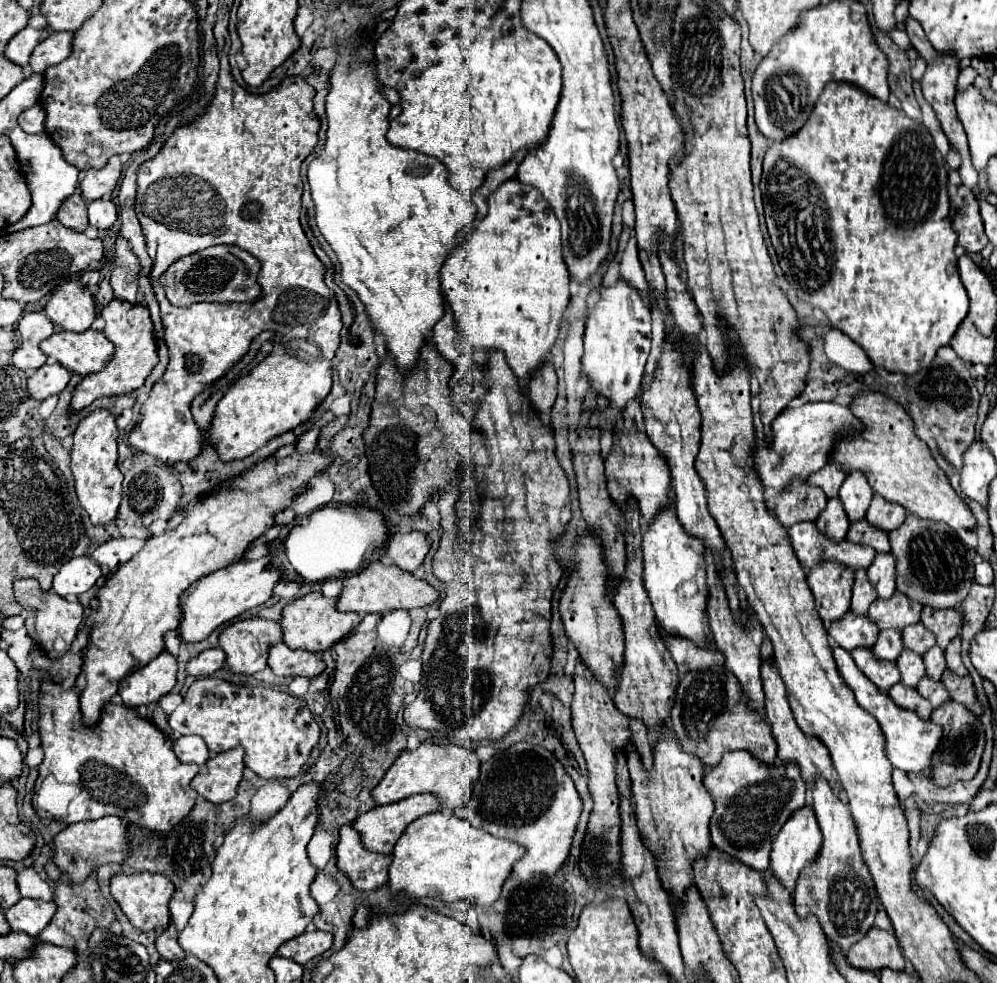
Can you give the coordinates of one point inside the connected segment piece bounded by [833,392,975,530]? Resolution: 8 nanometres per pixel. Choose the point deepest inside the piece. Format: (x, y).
(899, 467)

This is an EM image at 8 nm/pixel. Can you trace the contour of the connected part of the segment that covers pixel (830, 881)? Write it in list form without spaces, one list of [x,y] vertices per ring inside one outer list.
[[[815,778],[811,788],[813,808],[823,832],[823,844],[817,858],[801,870],[795,886],[797,914],[815,914],[827,938],[847,950],[853,942],[863,938],[863,934],[873,926],[877,914],[877,892],[869,868],[861,856],[857,826],[853,822],[849,804],[845,798],[837,796],[825,778]]]

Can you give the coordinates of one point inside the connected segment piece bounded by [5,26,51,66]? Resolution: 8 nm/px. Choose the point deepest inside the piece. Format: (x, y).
(19, 49)

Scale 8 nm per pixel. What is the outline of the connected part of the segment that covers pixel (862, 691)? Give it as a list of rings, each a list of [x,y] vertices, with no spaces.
[[[835,648],[835,662],[837,668],[843,676],[843,680],[847,682],[847,686],[853,690],[857,702],[871,714],[877,718],[879,726],[883,728],[885,734],[885,754],[889,758],[889,762],[893,764],[893,768],[899,768],[903,772],[923,772],[931,766],[931,758],[939,746],[939,740],[943,736],[943,728],[931,720],[921,720],[915,712],[909,712],[901,706],[897,706],[889,694],[881,692],[875,684],[871,684],[871,680],[865,674],[859,674],[859,668],[855,666],[851,654],[843,648]]]

